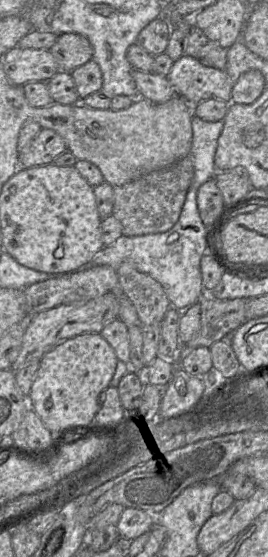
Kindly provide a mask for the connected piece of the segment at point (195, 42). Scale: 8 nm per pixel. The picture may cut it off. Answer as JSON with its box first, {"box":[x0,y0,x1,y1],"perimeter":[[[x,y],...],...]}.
{"box":[182,26,227,70],"perimeter":[[[193,26],[182,43],[183,55],[197,59],[207,67],[225,70],[227,49],[210,40],[197,26]]]}

